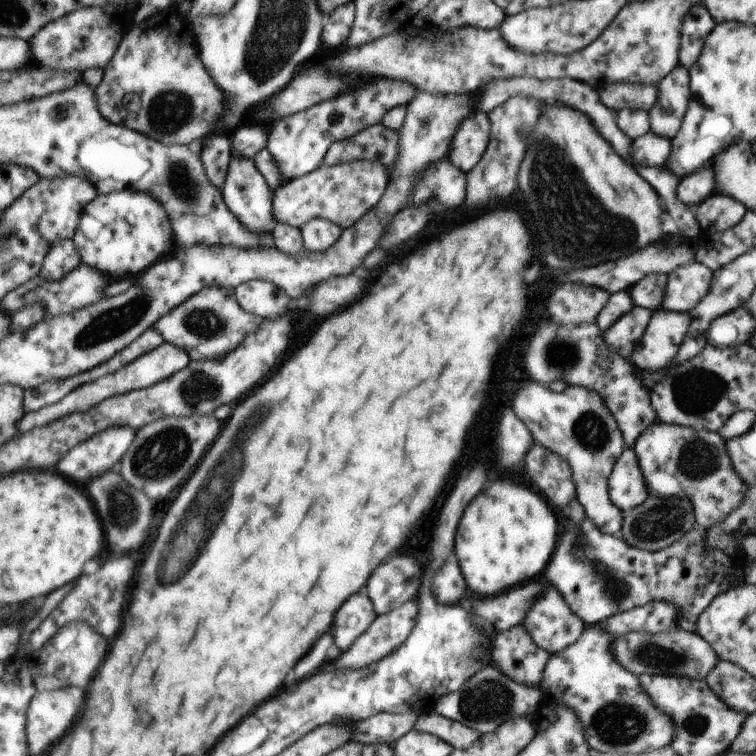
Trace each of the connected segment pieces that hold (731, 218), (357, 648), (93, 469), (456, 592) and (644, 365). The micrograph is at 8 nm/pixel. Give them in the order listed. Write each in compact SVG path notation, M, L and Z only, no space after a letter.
M712 194L708 200L700 204L696 218L702 230L710 228L712 224L714 228L710 229L722 232L735 227L744 218L746 211L744 204L740 204L732 196Z
M412 600L401 604L398 608L394 608L386 614L377 615L376 620L368 626L366 632L350 646L350 650L336 660L336 668L362 668L362 666L368 666L370 662L376 662L380 658L384 658L392 650L395 651L398 646L406 642L410 632L414 630L418 607L417 601Z
M131 425L108 428L76 446L66 458L60 460L58 470L76 482L86 482L104 472L107 475L122 462L136 434Z
M454 558L445 562L432 580L432 596L440 604L456 604L466 588L462 571Z
M664 308L655 311L640 346L632 352L632 366L649 372L657 372L659 368L668 366L676 358L690 322L692 316L689 312L672 312Z

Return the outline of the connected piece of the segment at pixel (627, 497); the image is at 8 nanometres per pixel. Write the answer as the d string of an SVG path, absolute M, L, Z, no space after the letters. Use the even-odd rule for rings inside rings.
M632 448L624 449L607 479L610 500L623 512L636 508L649 497L649 489Z

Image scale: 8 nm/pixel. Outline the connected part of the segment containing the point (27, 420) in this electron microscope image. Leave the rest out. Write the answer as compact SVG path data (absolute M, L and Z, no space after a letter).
M165 342L162 347L155 348L152 352L147 352L146 355L139 356L134 362L127 364L126 367L121 368L119 371L106 376L100 377L98 380L83 384L82 387L75 388L66 398L60 403L48 404L39 411L27 412L20 422L17 423L19 433L25 434L26 432L36 428L37 426L44 426L72 413L88 412L90 408L98 406L103 400L120 396L130 391L137 391L153 384L158 384L161 380L170 378L179 370L186 368L190 364L191 358L188 353L182 348L178 348L173 344Z

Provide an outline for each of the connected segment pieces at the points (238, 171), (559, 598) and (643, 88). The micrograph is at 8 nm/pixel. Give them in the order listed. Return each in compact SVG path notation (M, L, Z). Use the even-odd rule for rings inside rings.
M231 154L226 180L221 192L226 208L236 216L236 220L240 220L240 224L244 224L244 228L248 228L248 232L260 232L260 234L271 232L274 227L272 190L266 184L264 176L256 168L253 159L244 158L240 154Z
M544 577L540 579L543 579L542 586L548 584L548 588L544 592L540 592L538 600L532 602L532 608L528 608L526 618L520 622L520 626L532 636L534 644L537 644L548 653L559 653L578 640L586 625L570 610L562 594Z
M607 84L600 89L600 100L614 112L632 109L650 112L657 101L657 85L651 84Z

